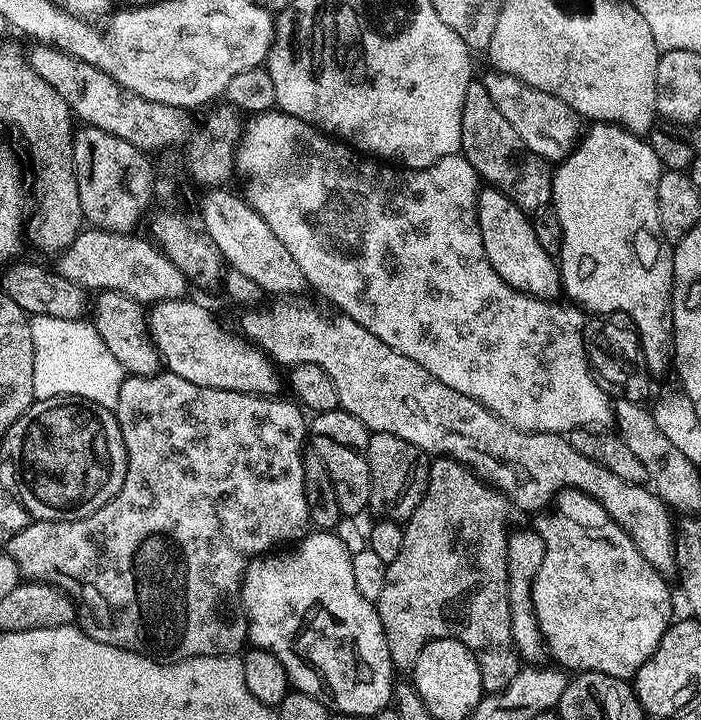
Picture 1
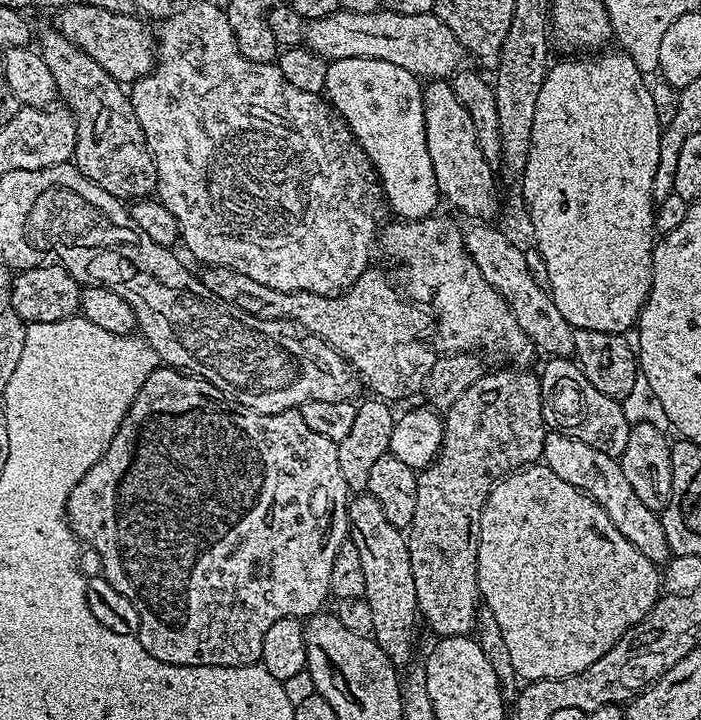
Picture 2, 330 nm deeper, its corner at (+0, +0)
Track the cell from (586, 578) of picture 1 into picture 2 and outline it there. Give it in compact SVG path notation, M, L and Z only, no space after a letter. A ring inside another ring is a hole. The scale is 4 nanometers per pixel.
M543 462L529 464L527 468L512 472L492 487L480 519L476 581L480 587L483 603L494 614L499 628L502 629L502 639L506 642L510 662L514 666L516 675L524 682L570 678L570 674L586 670L586 666L598 662L598 658L602 658L602 654L606 654L606 650L614 647L633 626L645 620L648 611L656 605L656 601L662 595L661 569L653 564L650 558L646 558L646 554L642 554L633 544L626 542L626 538L622 538L618 526L610 522L610 514L606 514L606 510L602 510L598 502L594 502L582 490L570 486L570 482L562 482L562 478L558 478L558 474L554 474L554 470L550 470Z

